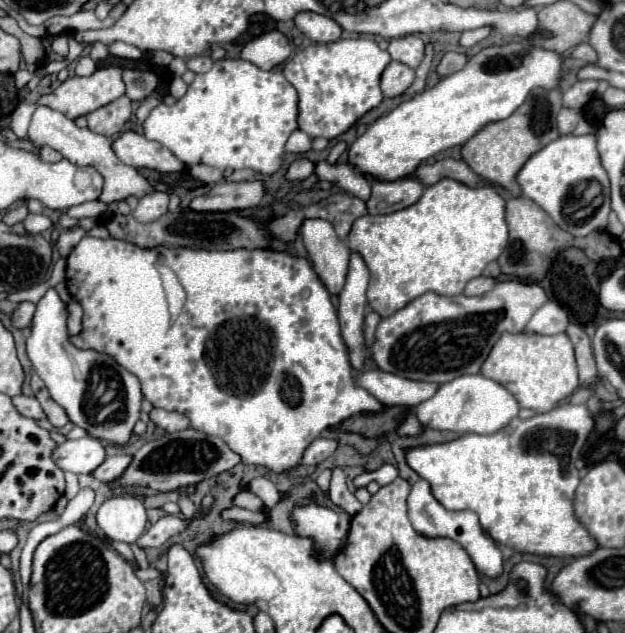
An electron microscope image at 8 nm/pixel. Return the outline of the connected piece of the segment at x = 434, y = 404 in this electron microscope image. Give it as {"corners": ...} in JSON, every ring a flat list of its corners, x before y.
{"corners":[[481,373,457,377,455,381,441,385,431,399,415,407,415,415,419,423,425,427,439,429,439,431,447,429,447,431,457,431,457,433,477,433,477,435,489,435,489,433,499,431,517,413,519,413,519,403,515,401,515,397,507,393,503,385,483,377]]}

